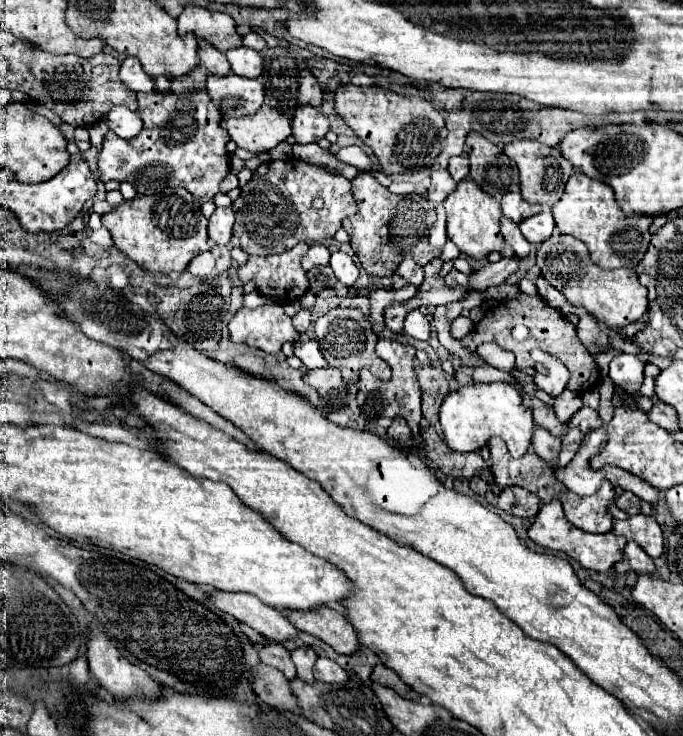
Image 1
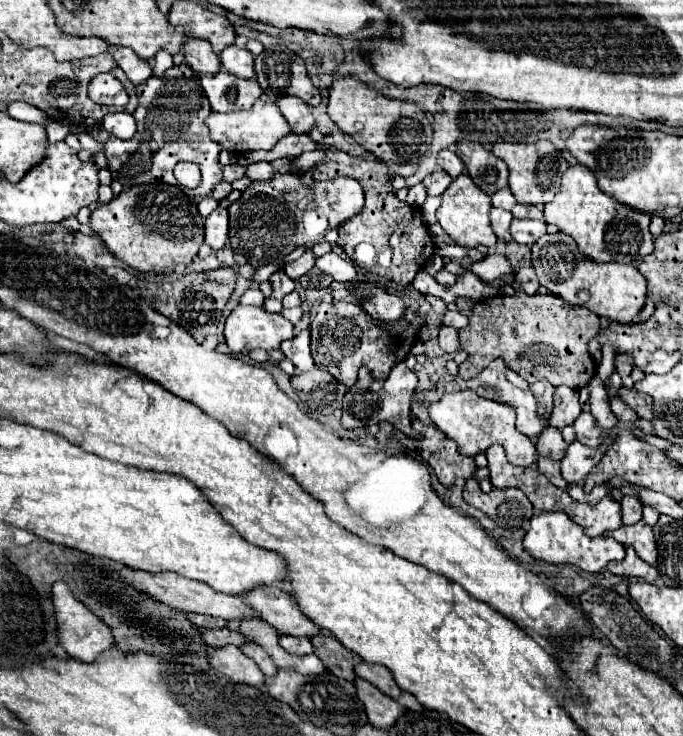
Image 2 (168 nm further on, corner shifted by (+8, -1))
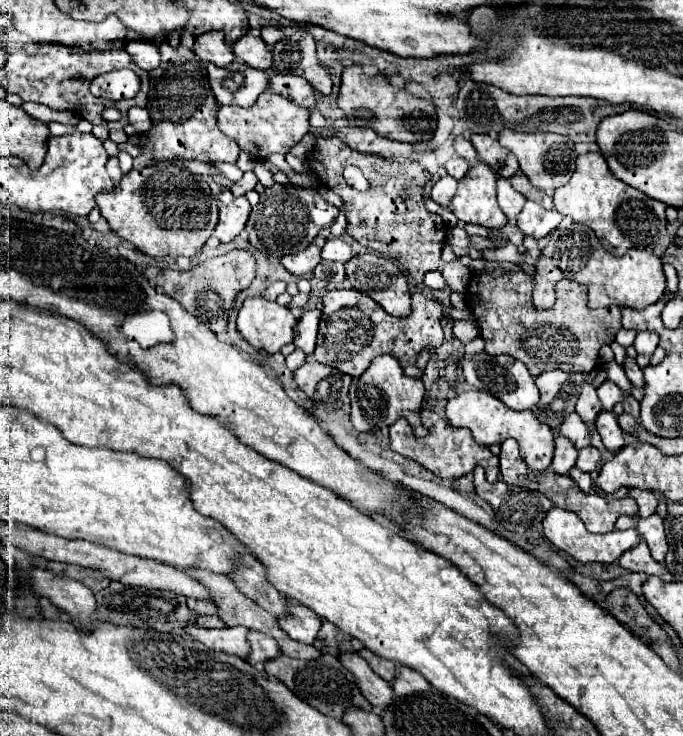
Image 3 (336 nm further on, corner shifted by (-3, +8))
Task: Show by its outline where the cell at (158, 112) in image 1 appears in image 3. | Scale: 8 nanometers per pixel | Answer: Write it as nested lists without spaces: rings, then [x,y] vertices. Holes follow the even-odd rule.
[[[168,41],[160,43],[162,67],[150,73],[150,93],[148,93],[148,113],[152,119],[152,129],[138,135],[138,147],[152,151],[152,165],[160,161],[182,165],[184,161],[202,161],[208,165],[216,163],[236,163],[238,147],[234,139],[228,139],[218,125],[218,101],[212,95],[206,65],[186,47],[172,49]]]

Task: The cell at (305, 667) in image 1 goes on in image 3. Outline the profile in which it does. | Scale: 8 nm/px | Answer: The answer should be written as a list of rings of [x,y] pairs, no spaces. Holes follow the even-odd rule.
[[[292,603],[292,605],[288,607],[288,611],[290,611],[288,617],[278,619],[278,625],[280,625],[292,639],[296,639],[296,641],[300,641],[300,643],[312,645],[314,639],[316,639],[316,635],[318,635],[318,631],[320,631],[320,625],[322,625],[320,617],[318,617],[314,611],[306,609],[304,605],[296,605],[296,603]]]

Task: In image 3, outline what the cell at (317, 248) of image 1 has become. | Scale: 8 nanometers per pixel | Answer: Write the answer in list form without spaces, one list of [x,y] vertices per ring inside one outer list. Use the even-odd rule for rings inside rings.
[[[310,245],[308,249],[294,253],[294,255],[286,255],[282,257],[282,265],[294,273],[294,275],[304,275],[314,271],[314,267],[320,263],[320,247],[318,245]]]

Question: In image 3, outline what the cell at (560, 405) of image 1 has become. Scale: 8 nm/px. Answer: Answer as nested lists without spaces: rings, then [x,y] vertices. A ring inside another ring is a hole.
[[[584,383],[582,391],[580,391],[580,397],[578,397],[578,403],[576,403],[576,413],[586,423],[594,423],[600,409],[602,409],[602,403],[600,403],[600,399],[596,395],[596,389],[590,383]]]

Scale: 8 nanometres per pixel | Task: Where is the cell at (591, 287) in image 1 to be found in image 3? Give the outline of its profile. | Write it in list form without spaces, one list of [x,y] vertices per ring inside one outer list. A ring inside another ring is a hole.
[[[570,225],[568,229],[556,229],[548,237],[548,245],[542,249],[542,255],[536,263],[536,287],[534,287],[534,303],[538,309],[548,309],[554,305],[554,285],[560,279],[574,279],[588,287],[592,309],[596,307],[632,307],[644,309],[656,303],[666,291],[666,279],[662,271],[662,261],[658,255],[646,249],[632,249],[622,257],[610,255],[594,231],[586,225]]]

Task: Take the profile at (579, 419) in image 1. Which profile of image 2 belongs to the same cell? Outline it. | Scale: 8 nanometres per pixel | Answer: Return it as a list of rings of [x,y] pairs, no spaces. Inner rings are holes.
[[[583,412],[575,424],[573,424],[575,432],[577,432],[577,440],[581,444],[587,444],[591,448],[597,448],[601,444],[601,438],[603,438],[603,428],[597,424],[597,420],[591,416],[591,412]]]

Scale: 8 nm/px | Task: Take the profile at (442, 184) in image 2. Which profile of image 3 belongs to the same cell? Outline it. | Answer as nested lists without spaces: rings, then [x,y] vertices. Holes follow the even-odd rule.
[[[452,157],[452,159],[444,165],[444,169],[448,171],[450,177],[454,177],[454,179],[460,181],[460,179],[466,175],[466,171],[470,169],[470,163],[464,161],[464,159],[460,159],[460,157]]]

